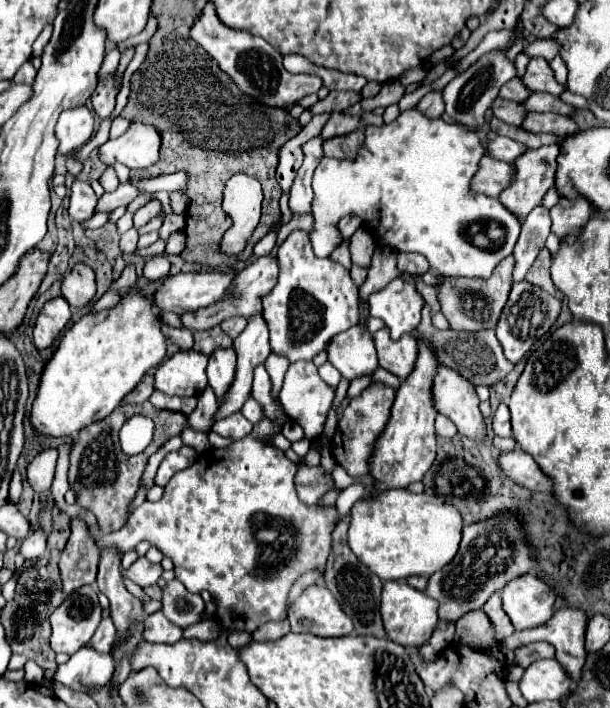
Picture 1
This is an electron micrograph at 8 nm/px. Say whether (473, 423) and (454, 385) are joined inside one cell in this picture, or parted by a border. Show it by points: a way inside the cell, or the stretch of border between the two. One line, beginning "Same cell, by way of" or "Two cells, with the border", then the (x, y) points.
Same cell, by way of (459, 405)

